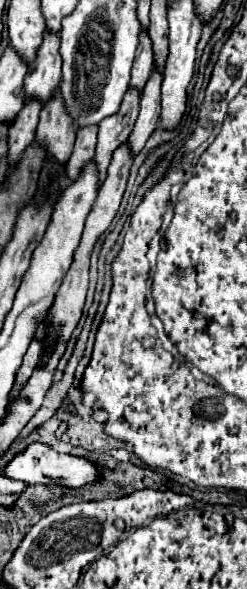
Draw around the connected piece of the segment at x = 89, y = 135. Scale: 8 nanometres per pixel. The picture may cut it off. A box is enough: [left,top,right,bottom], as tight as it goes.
[65,128,97,182]

